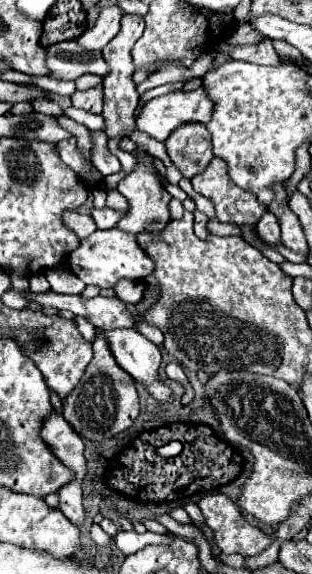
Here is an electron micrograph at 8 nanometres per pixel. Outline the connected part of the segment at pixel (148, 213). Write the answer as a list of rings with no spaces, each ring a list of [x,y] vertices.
[[[138,147],[134,151],[134,157],[136,157],[136,167],[130,175],[126,175],[120,183],[118,183],[118,191],[128,199],[130,203],[130,209],[128,213],[122,217],[122,221],[118,223],[118,229],[124,229],[128,233],[134,233],[138,235],[140,231],[146,229],[146,225],[150,221],[170,221],[170,213],[168,213],[168,201],[172,199],[168,195],[168,191],[162,187],[162,183],[158,181],[156,173],[156,165],[154,165],[154,157],[148,155],[142,147]]]

